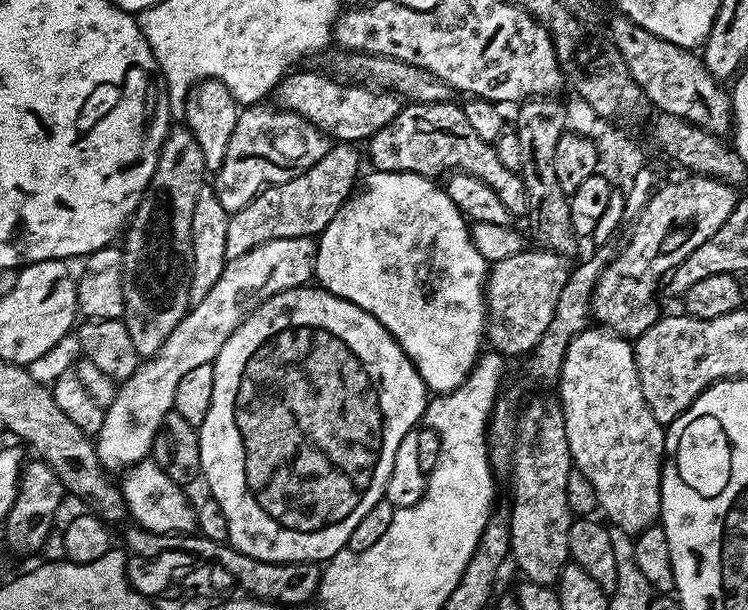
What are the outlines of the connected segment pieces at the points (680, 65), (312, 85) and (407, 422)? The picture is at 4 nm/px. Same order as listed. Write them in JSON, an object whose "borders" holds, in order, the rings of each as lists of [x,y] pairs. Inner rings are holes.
{"borders":[[[[614,14],[607,17],[606,32],[610,37],[612,45],[618,50],[618,54],[622,54],[622,59],[626,61],[626,70],[630,70],[630,74],[634,78],[634,82],[638,82],[638,86],[644,91],[645,101],[650,105],[653,104],[654,109],[659,110],[666,115],[676,115],[680,119],[688,120],[692,124],[696,124],[704,131],[708,131],[710,135],[719,136],[721,138],[727,137],[732,131],[732,98],[729,89],[725,87],[721,81],[715,80],[710,74],[710,70],[706,70],[703,59],[693,49],[683,48],[674,42],[666,42],[662,38],[658,38],[658,34],[650,34],[650,30],[642,30],[642,26],[634,23],[629,16],[623,14]]],[[[292,70],[274,89],[274,100],[287,112],[296,112],[310,121],[315,128],[340,142],[367,142],[374,133],[382,130],[401,110],[402,100],[391,90],[371,92],[360,82],[339,84],[337,77],[323,76],[320,72],[296,72]]],[[[305,286],[294,290],[286,290],[282,294],[274,294],[274,298],[259,304],[241,322],[238,330],[234,330],[234,334],[230,334],[230,338],[226,338],[226,346],[222,346],[222,350],[217,354],[212,369],[214,370],[214,398],[210,402],[210,410],[206,414],[206,418],[198,425],[200,434],[200,472],[202,473],[202,480],[204,476],[209,490],[212,491],[209,492],[211,499],[217,500],[222,506],[222,514],[226,514],[226,522],[228,523],[227,543],[236,551],[267,564],[307,564],[309,562],[327,562],[331,560],[335,552],[341,552],[346,547],[350,534],[354,534],[358,522],[362,522],[362,518],[366,518],[366,514],[370,514],[370,510],[374,510],[374,506],[380,500],[385,499],[386,482],[390,478],[390,470],[394,466],[394,453],[398,451],[398,442],[402,442],[402,438],[406,438],[406,434],[413,431],[425,419],[430,399],[430,389],[424,383],[418,369],[412,365],[412,359],[404,352],[404,347],[388,332],[386,326],[378,318],[374,318],[374,314],[368,314],[366,310],[354,306],[354,302],[348,302],[334,294],[330,294],[325,288]]]]}

